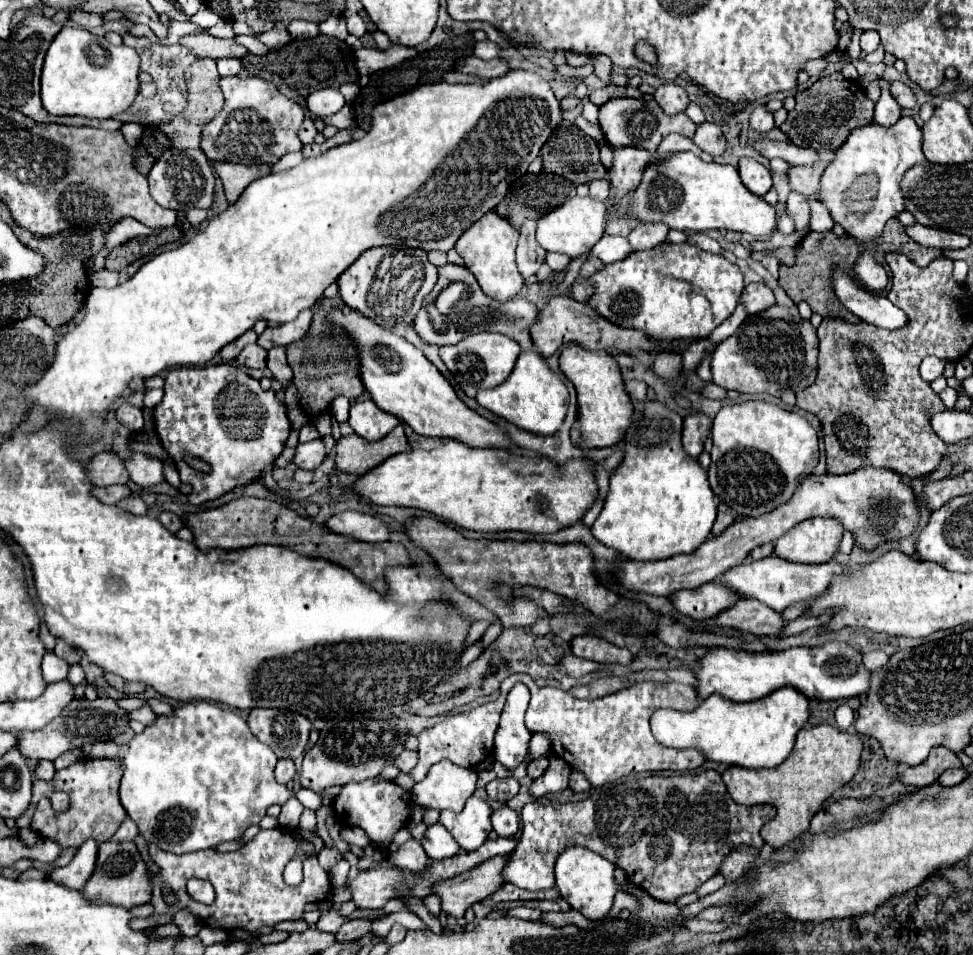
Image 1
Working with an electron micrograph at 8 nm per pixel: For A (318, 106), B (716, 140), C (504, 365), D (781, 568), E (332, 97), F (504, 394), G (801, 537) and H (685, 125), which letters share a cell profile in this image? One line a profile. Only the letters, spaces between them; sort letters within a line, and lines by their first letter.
A E
B
C
D
F
G
H

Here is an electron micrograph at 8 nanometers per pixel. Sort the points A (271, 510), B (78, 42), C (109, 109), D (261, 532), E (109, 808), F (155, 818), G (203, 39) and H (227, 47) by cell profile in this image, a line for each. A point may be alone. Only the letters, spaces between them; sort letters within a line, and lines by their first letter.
A D
B C
E
F
G H

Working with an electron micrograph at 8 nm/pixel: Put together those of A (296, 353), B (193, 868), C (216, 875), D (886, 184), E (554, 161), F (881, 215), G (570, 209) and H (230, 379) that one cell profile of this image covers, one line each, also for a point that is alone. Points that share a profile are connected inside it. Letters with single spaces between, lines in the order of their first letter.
A
B C
D F
E
G
H

